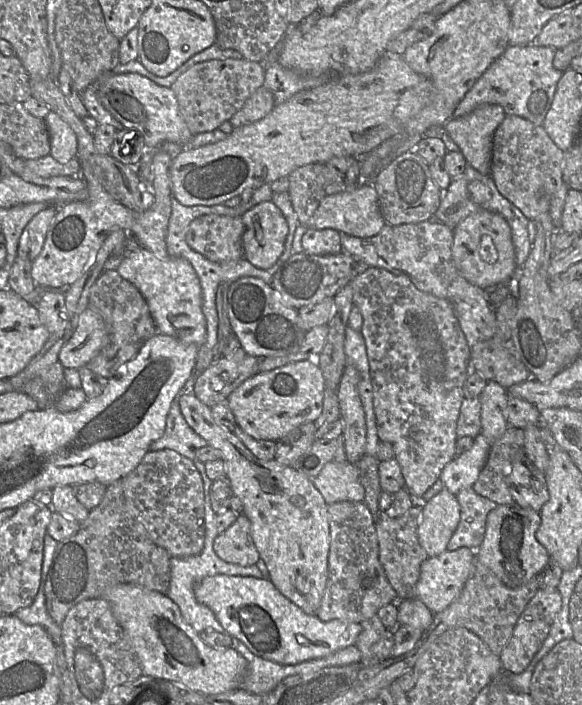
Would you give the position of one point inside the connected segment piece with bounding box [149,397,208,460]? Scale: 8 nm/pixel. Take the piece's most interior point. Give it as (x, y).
(178, 436)

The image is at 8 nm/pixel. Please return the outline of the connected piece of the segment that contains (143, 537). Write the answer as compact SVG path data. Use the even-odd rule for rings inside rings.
M122 479L117 480L107 486L103 500L89 511L78 532L58 542L44 586L47 612L56 624L61 625L68 611L76 604L86 599L103 597L110 588L119 584L132 584L165 594L170 585L170 560L171 555L157 545L129 513L124 500Z

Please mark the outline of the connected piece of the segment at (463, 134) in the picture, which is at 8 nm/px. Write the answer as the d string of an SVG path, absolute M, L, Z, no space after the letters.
M484 104L462 117L451 118L445 125L445 132L460 148L466 162L483 175L491 173L493 136L505 117L502 106Z

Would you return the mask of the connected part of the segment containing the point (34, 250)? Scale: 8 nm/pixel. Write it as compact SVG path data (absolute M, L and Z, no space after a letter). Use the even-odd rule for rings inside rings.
M50 205L36 214L23 230L17 248L17 257L34 261L40 254L51 222L59 206Z

